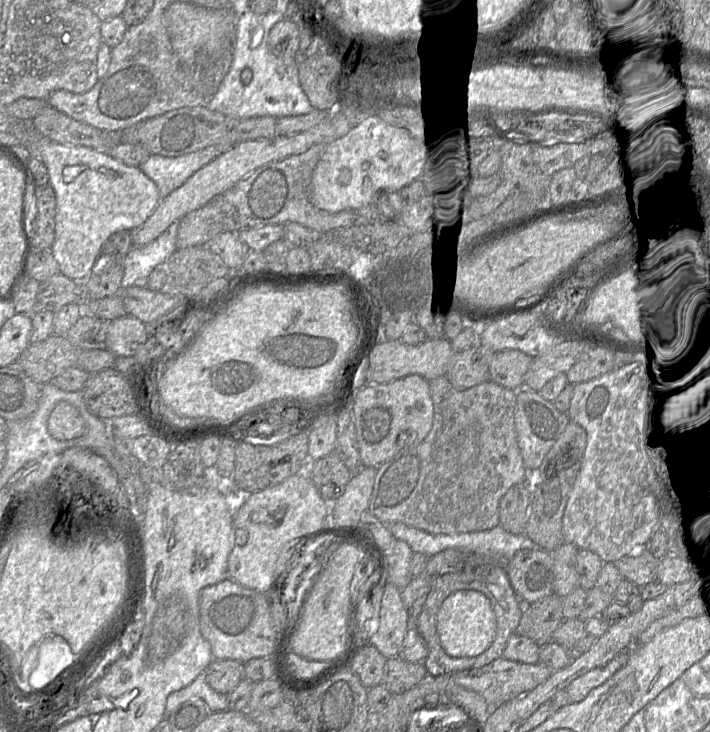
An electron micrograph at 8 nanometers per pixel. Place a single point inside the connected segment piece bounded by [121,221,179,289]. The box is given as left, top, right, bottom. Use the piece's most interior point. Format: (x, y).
(140, 261)

